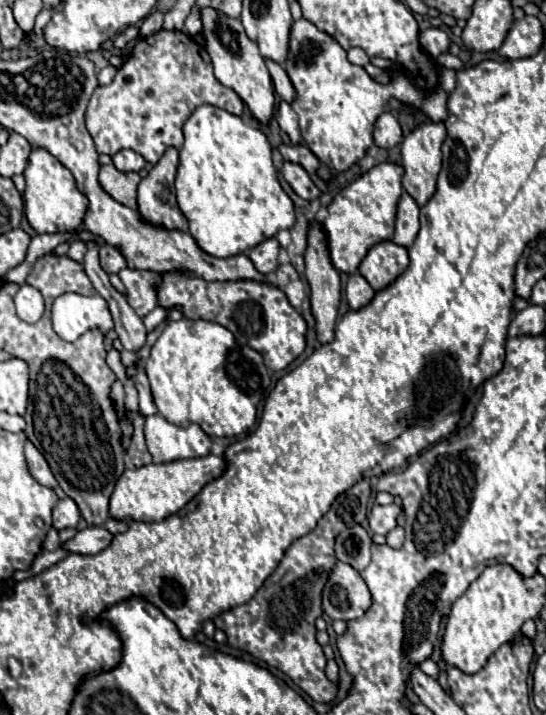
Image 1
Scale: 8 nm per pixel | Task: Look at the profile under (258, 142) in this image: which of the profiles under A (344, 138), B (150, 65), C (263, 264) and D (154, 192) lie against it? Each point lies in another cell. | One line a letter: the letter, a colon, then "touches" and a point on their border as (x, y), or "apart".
A: apart
B: touches (196, 108)
C: touches (258, 243)
D: touches (175, 193)

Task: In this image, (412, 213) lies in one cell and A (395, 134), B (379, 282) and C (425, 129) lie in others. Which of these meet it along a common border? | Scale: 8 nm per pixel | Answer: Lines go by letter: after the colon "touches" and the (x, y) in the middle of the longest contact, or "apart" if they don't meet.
A: apart
B: touches (399, 244)
C: touches (412, 198)

